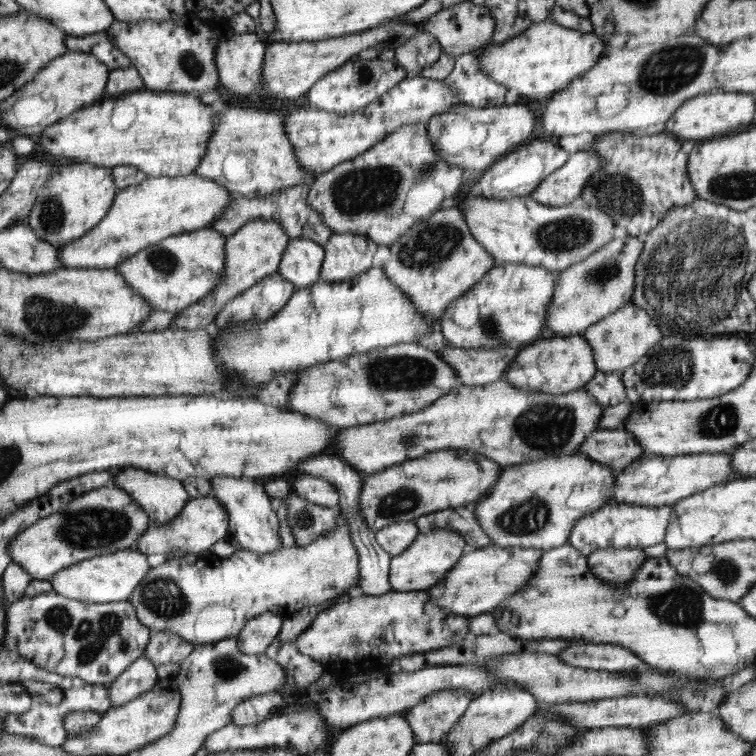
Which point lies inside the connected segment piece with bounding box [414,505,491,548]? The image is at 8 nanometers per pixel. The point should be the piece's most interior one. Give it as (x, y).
(463, 520)

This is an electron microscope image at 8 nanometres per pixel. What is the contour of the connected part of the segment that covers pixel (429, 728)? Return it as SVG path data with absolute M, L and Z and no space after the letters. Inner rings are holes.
M453 688L427 695L423 703L405 712L408 724L419 744L440 743L460 721L472 704L473 696L466 689Z

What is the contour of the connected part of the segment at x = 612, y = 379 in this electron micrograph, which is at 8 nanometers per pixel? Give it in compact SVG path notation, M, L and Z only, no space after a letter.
M598 371L585 389L599 400L603 408L627 401L627 392L620 372L604 373Z

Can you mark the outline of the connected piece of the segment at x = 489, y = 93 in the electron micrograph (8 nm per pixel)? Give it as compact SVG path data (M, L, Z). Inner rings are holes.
M478 53L455 57L455 65L444 80L455 90L459 104L488 108L504 105L507 88L481 69Z

